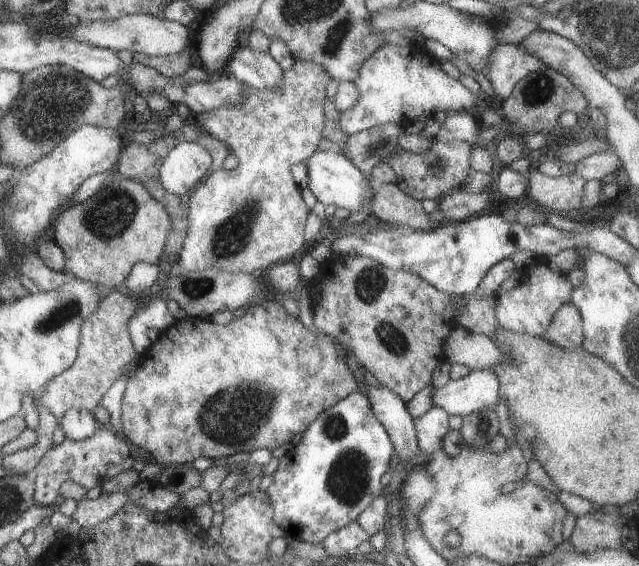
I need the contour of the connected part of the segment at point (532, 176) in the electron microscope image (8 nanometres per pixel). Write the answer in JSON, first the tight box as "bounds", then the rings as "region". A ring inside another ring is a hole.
{"bounds":[525,168,585,213],"region":[[[530,168],[525,172],[526,193],[538,208],[556,213],[571,212],[581,207],[581,197],[585,180],[573,174],[546,177]]]}

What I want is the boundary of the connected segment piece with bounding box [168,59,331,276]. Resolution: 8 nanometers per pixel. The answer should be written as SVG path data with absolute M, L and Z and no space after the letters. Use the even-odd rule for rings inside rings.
M298 59L294 60L291 68L281 72L283 76L275 90L257 90L245 85L245 98L239 102L239 106L219 106L203 114L190 112L190 120L235 155L237 166L232 170L211 172L191 190L187 205L187 230L177 262L168 271L170 276L206 268L232 273L255 272L259 268L281 263L281 260L290 260L303 246L303 226L309 210L289 168L311 156L323 137L325 86L331 78L323 66Z

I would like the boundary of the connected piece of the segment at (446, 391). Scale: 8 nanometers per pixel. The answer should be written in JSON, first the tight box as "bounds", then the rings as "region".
{"bounds":[431,367,498,417],"region":[[[489,367],[470,368],[469,374],[457,380],[449,380],[447,384],[440,388],[434,388],[433,392],[431,392],[431,404],[442,408],[449,415],[454,414],[462,417],[475,412],[475,410],[479,410],[479,408],[494,410],[498,400],[497,390],[497,378],[489,370]]]}

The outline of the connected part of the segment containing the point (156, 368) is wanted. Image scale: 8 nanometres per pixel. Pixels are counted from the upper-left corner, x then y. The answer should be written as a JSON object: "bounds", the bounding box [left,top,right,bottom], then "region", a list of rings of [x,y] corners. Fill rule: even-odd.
{"bounds":[119,296,359,466],"region":[[[276,296],[263,299],[261,304],[245,308],[243,316],[232,319],[227,324],[213,323],[209,318],[181,318],[181,320],[174,321],[171,326],[161,331],[157,338],[139,354],[136,367],[129,376],[122,394],[119,416],[121,429],[119,433],[137,448],[149,452],[153,456],[153,460],[162,466],[186,465],[192,463],[199,456],[211,458],[211,460],[221,458],[221,456],[225,458],[225,456],[231,456],[231,454],[237,454],[237,452],[251,452],[257,448],[265,448],[265,450],[273,453],[279,453],[289,445],[289,440],[295,434],[300,435],[315,420],[315,416],[359,388],[351,370],[347,368],[345,358],[341,356],[341,352],[345,352],[345,350],[347,351],[347,348],[341,346],[339,341],[335,342],[331,336],[327,336],[327,334],[323,334],[317,329],[307,330],[299,322],[299,319],[293,320],[283,310],[283,306],[276,299]]]}

